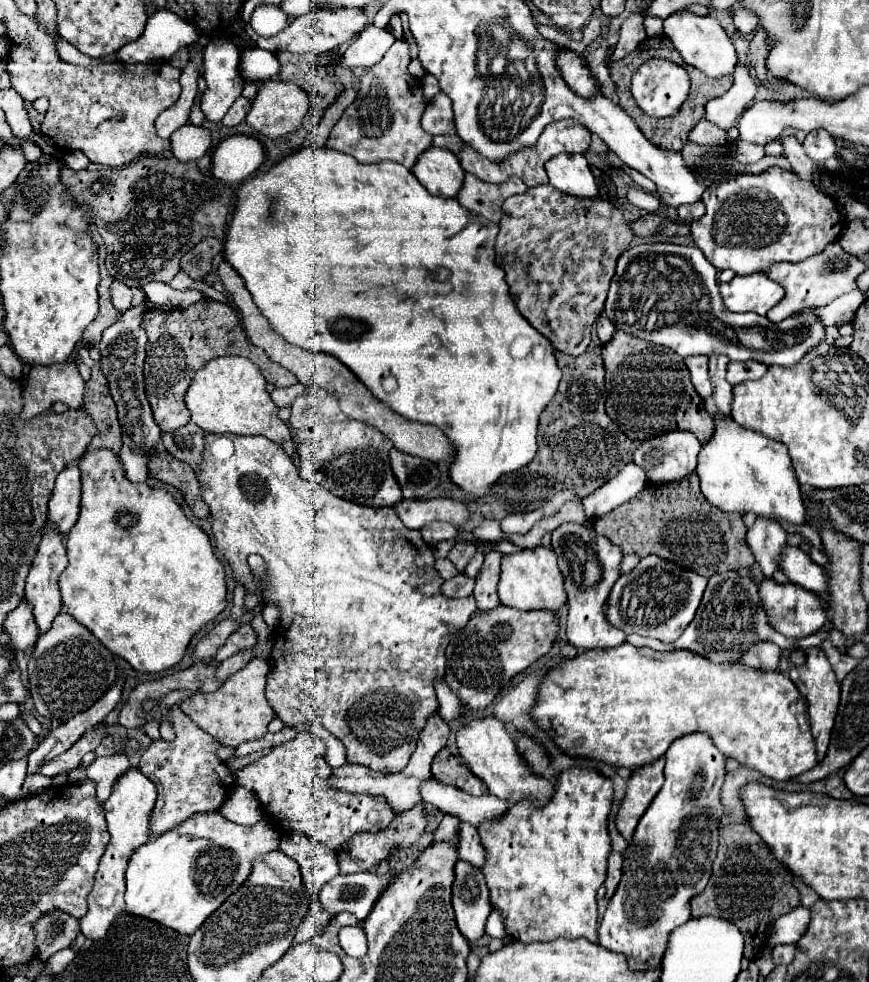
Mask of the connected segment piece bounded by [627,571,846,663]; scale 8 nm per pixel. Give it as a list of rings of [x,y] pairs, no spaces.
[[[727,571],[727,573],[713,575],[709,579],[709,585],[707,585],[705,595],[701,599],[701,605],[695,613],[695,619],[689,623],[689,627],[683,631],[683,635],[675,643],[665,645],[657,639],[639,637],[639,635],[629,635],[627,641],[637,645],[637,647],[651,647],[655,651],[675,651],[675,649],[693,651],[697,655],[703,655],[705,659],[713,659],[713,663],[741,663],[739,653],[747,651],[747,647],[755,645],[759,641],[771,641],[771,643],[779,645],[783,651],[820,647],[827,636],[834,646],[844,645],[846,638],[833,624],[824,630],[826,631],[824,638],[823,635],[819,634],[813,634],[802,639],[790,639],[779,635],[767,623],[767,615],[765,615],[761,599],[759,599],[759,587],[753,583],[753,579],[741,577],[737,571]]]

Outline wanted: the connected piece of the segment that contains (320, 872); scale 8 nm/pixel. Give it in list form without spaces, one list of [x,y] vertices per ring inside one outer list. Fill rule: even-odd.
[[[287,833],[281,837],[279,849],[299,863],[304,889],[309,896],[318,894],[323,883],[339,875],[335,849],[321,847],[321,843],[307,839],[307,835]],[[305,863],[309,863],[307,869]]]

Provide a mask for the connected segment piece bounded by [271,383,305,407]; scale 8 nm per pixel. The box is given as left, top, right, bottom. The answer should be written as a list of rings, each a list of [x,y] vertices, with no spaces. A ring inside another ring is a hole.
[[[297,383],[297,385],[293,385],[293,387],[287,387],[287,389],[275,389],[275,391],[271,393],[271,399],[275,401],[277,407],[289,407],[289,405],[293,403],[293,399],[295,399],[303,389],[305,389],[305,387],[303,387],[301,383]]]

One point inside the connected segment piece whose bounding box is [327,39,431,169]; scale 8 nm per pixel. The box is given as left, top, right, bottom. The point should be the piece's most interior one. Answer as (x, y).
(386, 115)

